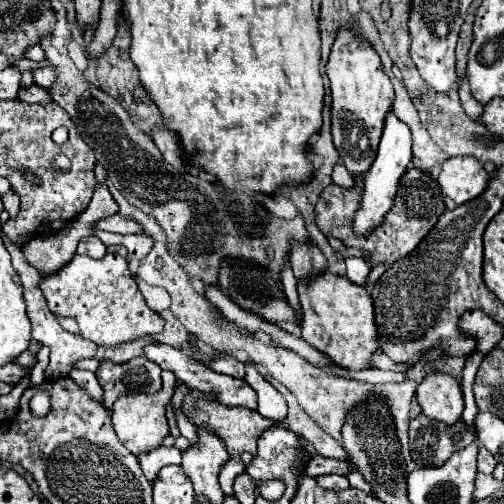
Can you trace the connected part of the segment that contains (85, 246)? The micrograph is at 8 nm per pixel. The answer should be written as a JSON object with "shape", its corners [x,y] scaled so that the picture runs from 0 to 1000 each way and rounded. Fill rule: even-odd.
{"shape":[[[181,464],[169,476],[161,476],[161,484],[153,488],[153,504],[177,504],[181,512],[200,512],[212,504],[212,488],[188,464]]]}

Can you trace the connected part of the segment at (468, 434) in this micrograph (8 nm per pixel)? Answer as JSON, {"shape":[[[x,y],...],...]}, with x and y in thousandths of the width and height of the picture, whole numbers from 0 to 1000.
{"shape":[[[831,821],[827,829],[815,833],[812,841],[812,893],[815,893],[815,909],[839,929],[839,925],[879,925],[879,917],[887,917],[887,909],[911,893],[931,885],[935,877],[942,877],[942,853],[931,853],[919,833],[907,837],[903,845],[883,845],[871,833],[855,833],[839,821]]]}

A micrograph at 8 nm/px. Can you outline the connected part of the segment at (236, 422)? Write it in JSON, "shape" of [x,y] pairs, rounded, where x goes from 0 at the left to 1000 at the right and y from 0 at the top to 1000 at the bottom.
{"shape":[[[371,782],[367,794],[359,798],[359,813],[375,829],[375,837],[383,837],[387,845],[411,845],[411,853],[419,853],[427,865],[435,865],[442,873],[454,905],[462,905],[462,909],[478,905],[478,897],[506,901],[506,881],[510,881],[514,861],[522,861],[534,845],[546,845],[542,833],[522,829],[506,813],[478,810],[478,806],[446,806],[446,802],[435,802],[427,794],[415,798],[391,782]]]}

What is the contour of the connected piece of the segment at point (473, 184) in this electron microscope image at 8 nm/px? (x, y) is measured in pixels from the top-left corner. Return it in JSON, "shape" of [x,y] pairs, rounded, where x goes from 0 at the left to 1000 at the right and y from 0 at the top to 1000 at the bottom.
{"shape":[[[903,310],[879,321],[871,345],[871,373],[907,409],[954,389],[970,365],[970,345],[935,310]]]}

